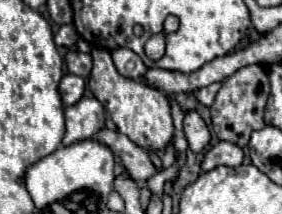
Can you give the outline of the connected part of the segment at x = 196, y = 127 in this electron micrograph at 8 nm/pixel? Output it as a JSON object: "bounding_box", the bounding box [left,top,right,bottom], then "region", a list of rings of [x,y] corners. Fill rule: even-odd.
{"bounding_box":[183,110,211,152],"region":[[[191,110],[185,114],[185,120],[183,120],[183,126],[185,126],[185,136],[189,140],[189,148],[193,152],[203,152],[205,146],[209,144],[211,140],[211,134],[209,134],[209,128],[207,124],[203,122],[203,118]]]}

